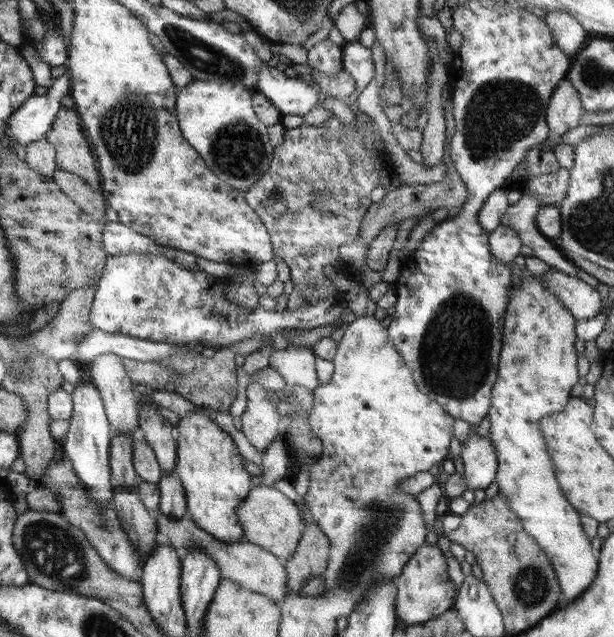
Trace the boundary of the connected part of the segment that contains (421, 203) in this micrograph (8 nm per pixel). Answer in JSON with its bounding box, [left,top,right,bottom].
[357,155,468,245]

